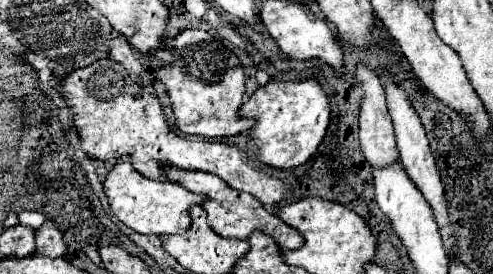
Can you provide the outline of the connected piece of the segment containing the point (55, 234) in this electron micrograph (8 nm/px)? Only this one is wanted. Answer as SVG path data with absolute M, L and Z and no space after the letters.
M46 221L40 229L36 229L36 253L48 257L66 257L66 245L62 241L62 233Z

